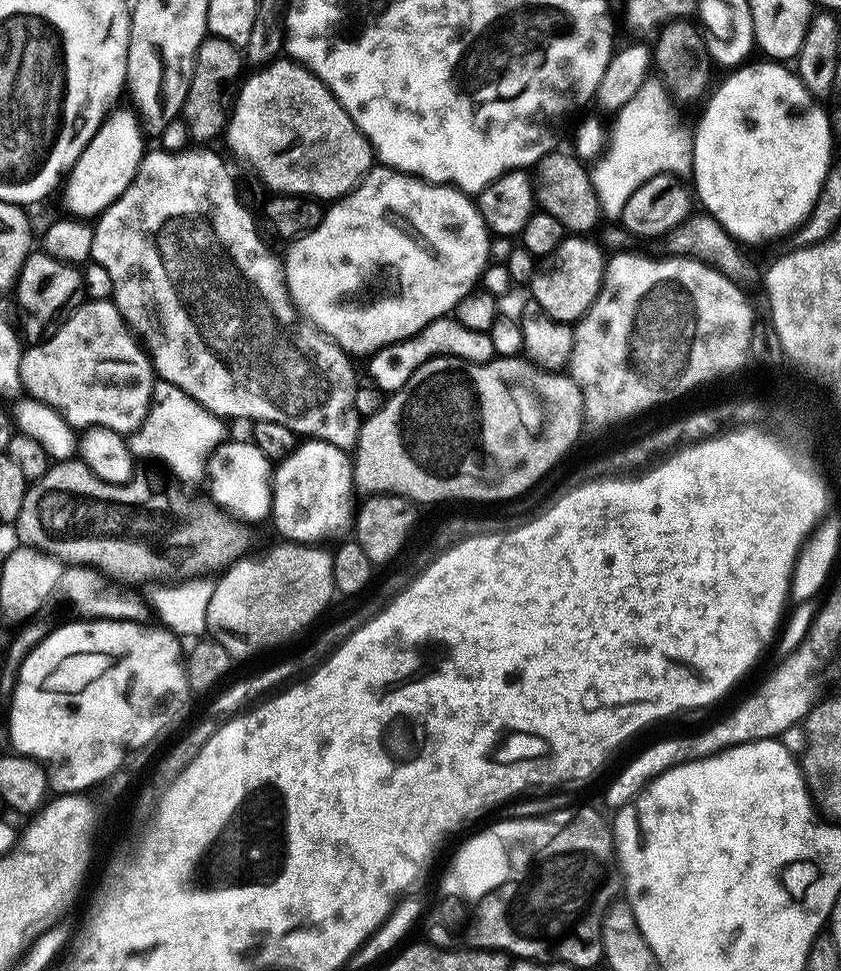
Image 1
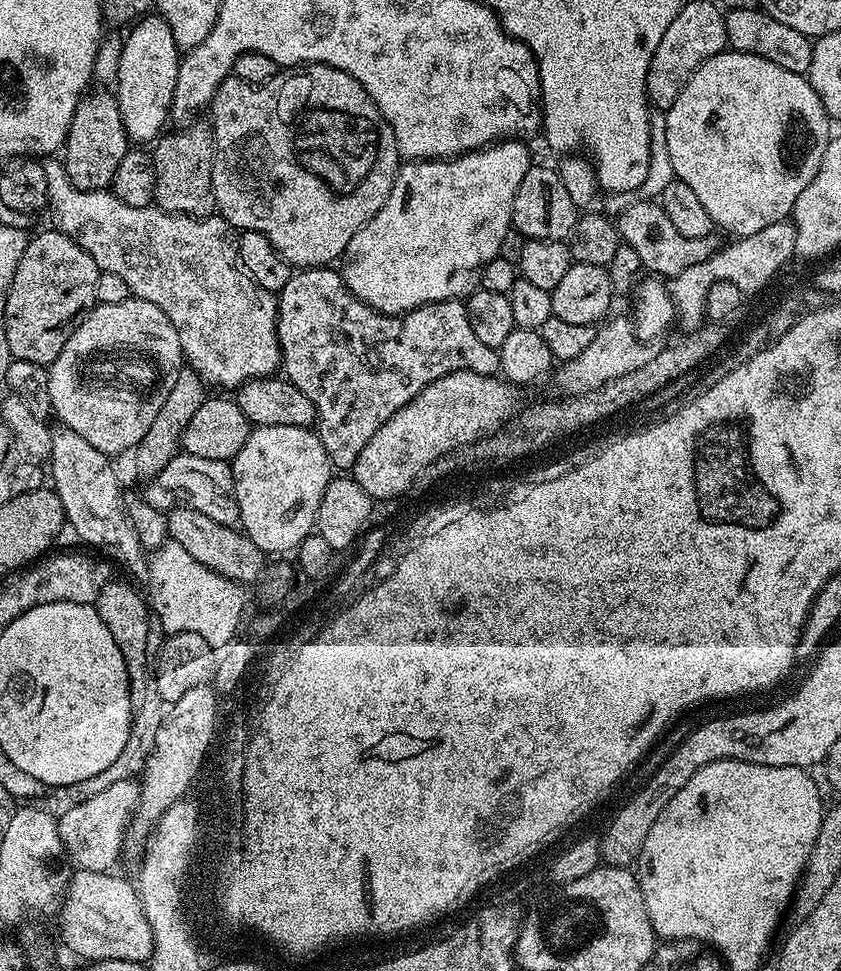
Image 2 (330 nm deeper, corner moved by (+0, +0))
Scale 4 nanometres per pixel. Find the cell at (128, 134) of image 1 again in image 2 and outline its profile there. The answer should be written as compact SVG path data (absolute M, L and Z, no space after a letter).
M148 14L137 19L130 29L132 33L123 37L122 58L118 62L114 95L129 141L144 146L147 140L155 141L165 131L164 123L172 112L182 52L170 34L168 23L158 14Z

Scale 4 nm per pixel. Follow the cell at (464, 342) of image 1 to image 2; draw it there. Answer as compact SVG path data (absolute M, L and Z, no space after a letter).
M321 266L293 271L290 282L278 293L278 331L283 375L314 402L322 446L337 469L348 470L362 454L362 446L430 382L455 372L495 376L500 372L500 353L476 337L463 299L439 300L399 314L379 312L359 300L334 269Z

